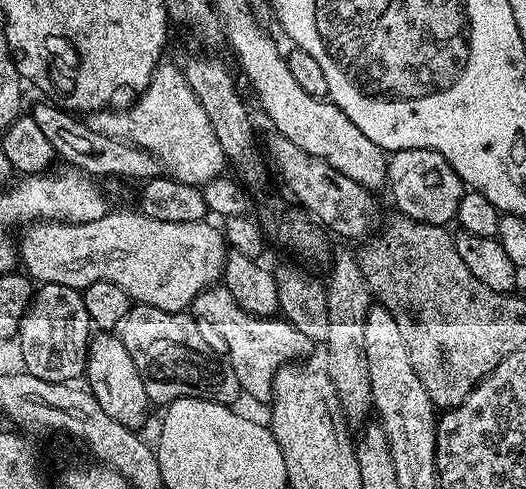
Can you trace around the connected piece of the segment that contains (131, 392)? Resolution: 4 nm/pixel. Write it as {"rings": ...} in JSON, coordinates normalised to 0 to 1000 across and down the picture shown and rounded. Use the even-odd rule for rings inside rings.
{"rings":[[[181,685],[171,699],[165,767],[167,779],[171,777],[169,800],[179,804],[190,830],[198,830],[198,838],[205,838],[205,847],[213,847],[213,855],[226,859],[236,871],[270,879],[285,851],[289,820],[278,793],[279,775],[238,693]]]}

